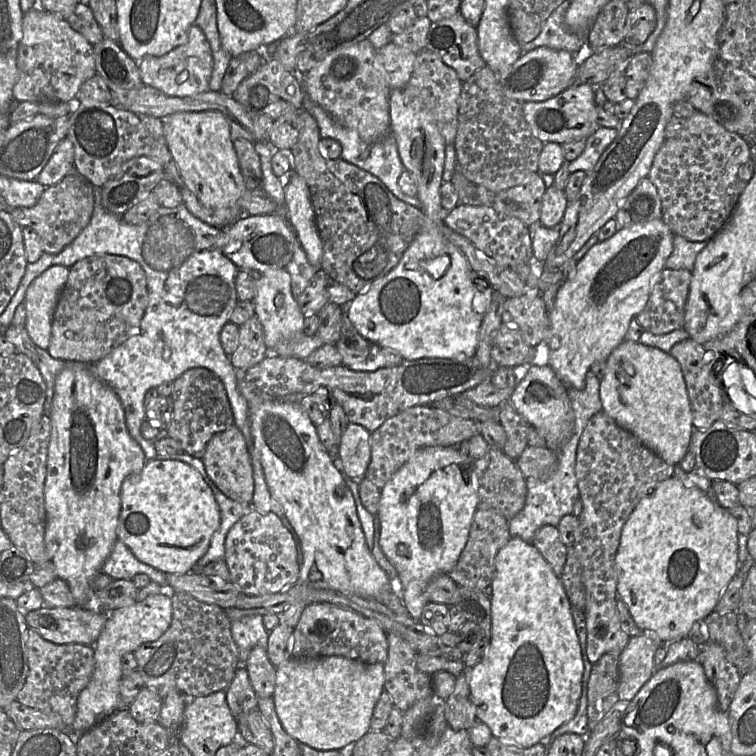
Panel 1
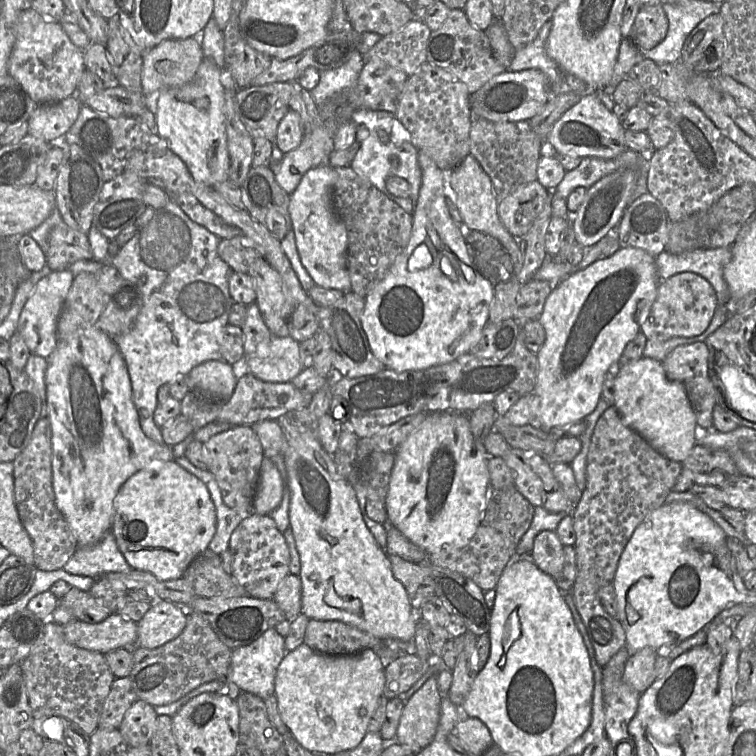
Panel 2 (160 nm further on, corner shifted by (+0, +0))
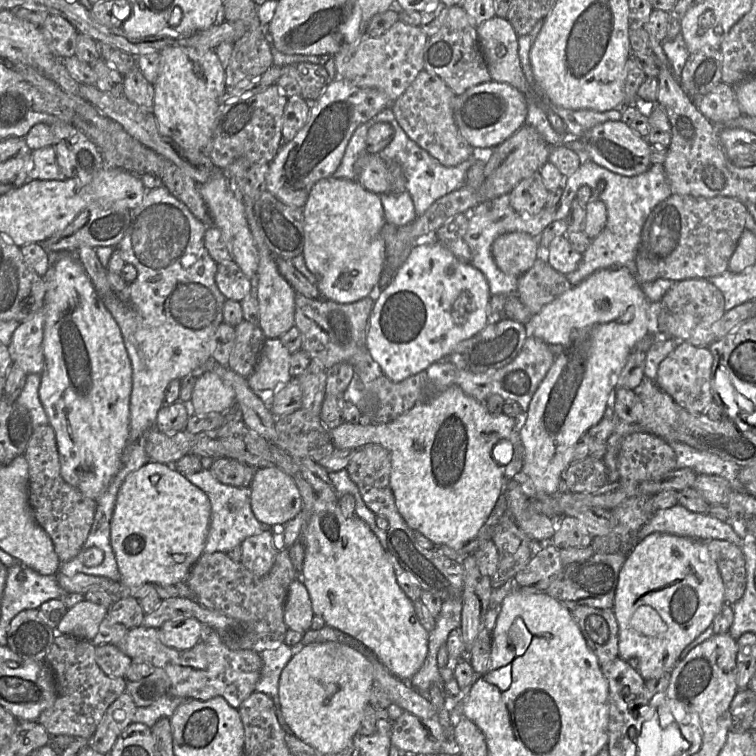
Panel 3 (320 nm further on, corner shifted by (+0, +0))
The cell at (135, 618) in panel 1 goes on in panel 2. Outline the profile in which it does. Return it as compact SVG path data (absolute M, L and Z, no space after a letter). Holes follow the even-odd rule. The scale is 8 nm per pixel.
M155 599L137 623L136 647L154 649L175 638L185 629L186 610L171 601Z

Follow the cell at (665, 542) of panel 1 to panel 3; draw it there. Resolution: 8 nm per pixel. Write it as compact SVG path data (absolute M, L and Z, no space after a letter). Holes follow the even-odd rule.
M658 532L649 534L626 556L618 577L613 611L618 623L619 658L635 669L644 681L670 674L680 661L682 651L711 626L725 603L723 581L705 540ZM641 606L651 607L659 614L667 626L664 633L645 636L631 627L631 617Z

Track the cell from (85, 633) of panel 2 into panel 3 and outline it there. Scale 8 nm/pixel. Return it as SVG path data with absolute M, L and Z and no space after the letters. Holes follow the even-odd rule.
M144 626L128 629L125 637L115 646L132 660L142 660L162 669L169 679L168 694L182 699L201 701L221 696L237 710L256 691L255 686L262 669L262 659L258 652L231 650L211 629L206 629L201 641L189 650L176 650L164 645L157 628Z

